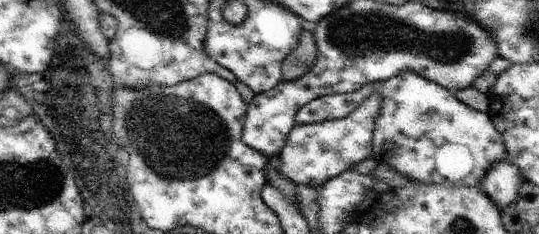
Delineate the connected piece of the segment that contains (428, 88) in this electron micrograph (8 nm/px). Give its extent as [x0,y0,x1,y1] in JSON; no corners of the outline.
[295,72,509,189]

